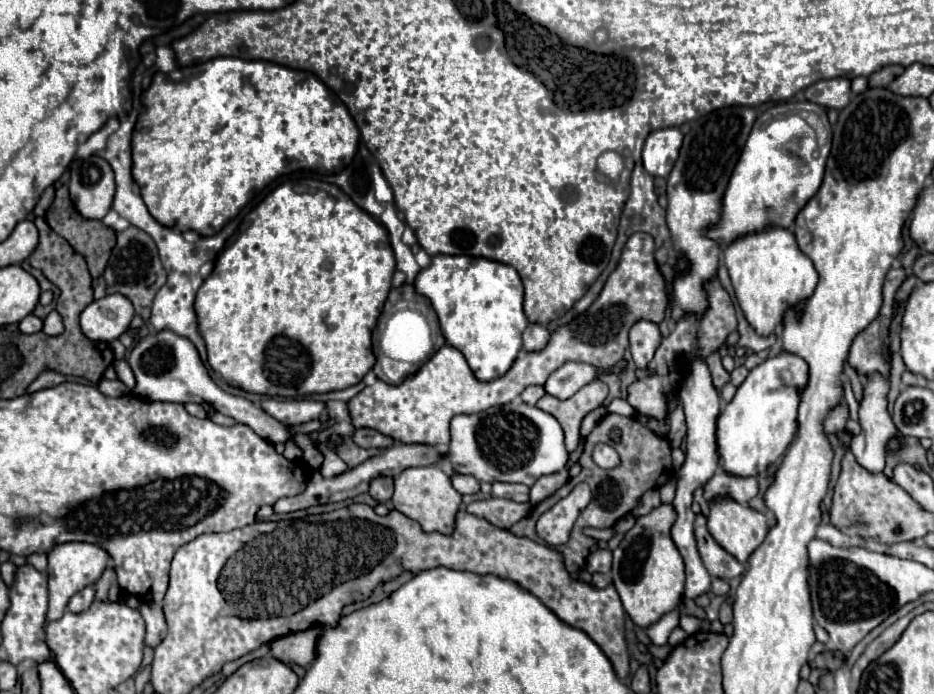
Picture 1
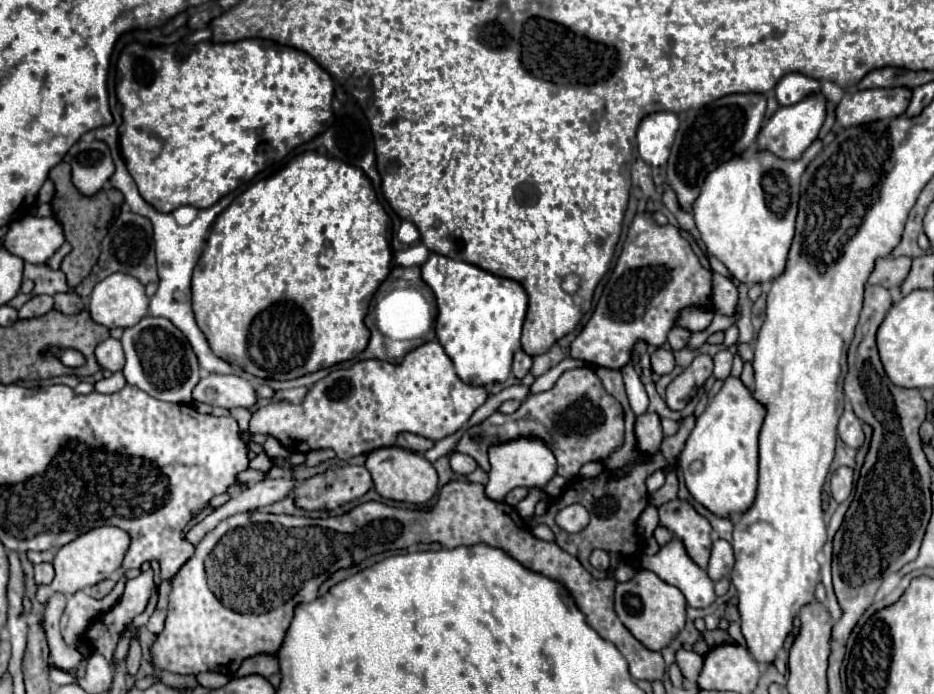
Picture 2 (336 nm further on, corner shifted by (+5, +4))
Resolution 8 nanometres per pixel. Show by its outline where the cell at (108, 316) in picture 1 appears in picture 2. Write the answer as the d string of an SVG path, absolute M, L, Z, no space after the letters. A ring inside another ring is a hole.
M113 273L113 275L105 277L103 281L99 281L93 287L93 293L89 297L91 319L107 329L133 327L137 321L141 321L145 317L147 307L149 307L149 299L145 297L145 287L135 277L129 277L125 273Z

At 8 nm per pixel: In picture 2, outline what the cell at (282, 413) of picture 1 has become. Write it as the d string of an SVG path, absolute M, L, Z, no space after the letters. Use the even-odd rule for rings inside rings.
M207 375L193 389L193 399L225 409L251 409L257 403L257 389L237 375Z

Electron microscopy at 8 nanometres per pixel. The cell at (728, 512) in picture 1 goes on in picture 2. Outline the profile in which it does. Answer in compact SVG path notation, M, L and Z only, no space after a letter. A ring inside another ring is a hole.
M715 539L711 559L709 559L709 567L707 567L707 575L713 581L717 581L721 577L729 577L733 563L735 563L735 559L733 559L731 543L725 541L725 539Z

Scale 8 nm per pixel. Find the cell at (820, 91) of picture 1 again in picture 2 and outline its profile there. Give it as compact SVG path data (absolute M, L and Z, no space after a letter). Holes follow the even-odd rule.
M801 73L785 75L775 87L779 105L795 105L795 103L803 101L805 97L819 93L819 91L821 91L821 83L813 77L801 75Z

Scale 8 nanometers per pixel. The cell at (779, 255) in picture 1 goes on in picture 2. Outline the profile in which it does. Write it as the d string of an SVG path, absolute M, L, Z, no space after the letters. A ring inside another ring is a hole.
M816 139L813 145L803 153L803 157L799 161L783 161L769 151L761 151L761 153L753 151L753 155L743 153L741 157L735 157L733 161L719 165L705 179L705 185L701 189L701 197L693 205L693 217L695 217L697 229L701 233L701 239L707 245L709 253L715 255L739 283L745 283L745 285L767 283L767 281L777 279L785 271L789 245L791 245L793 233L795 233L799 179L801 179L801 173L805 171L805 165L822 148L823 143Z

